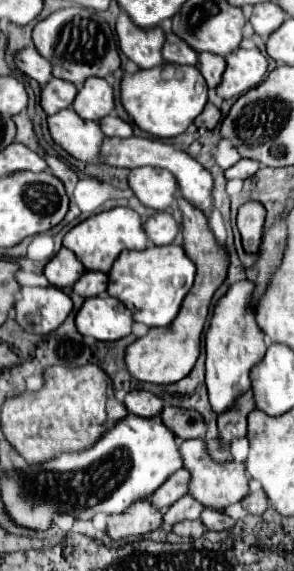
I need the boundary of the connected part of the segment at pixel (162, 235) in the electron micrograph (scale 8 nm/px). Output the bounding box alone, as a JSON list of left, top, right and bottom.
[144,211,180,245]

